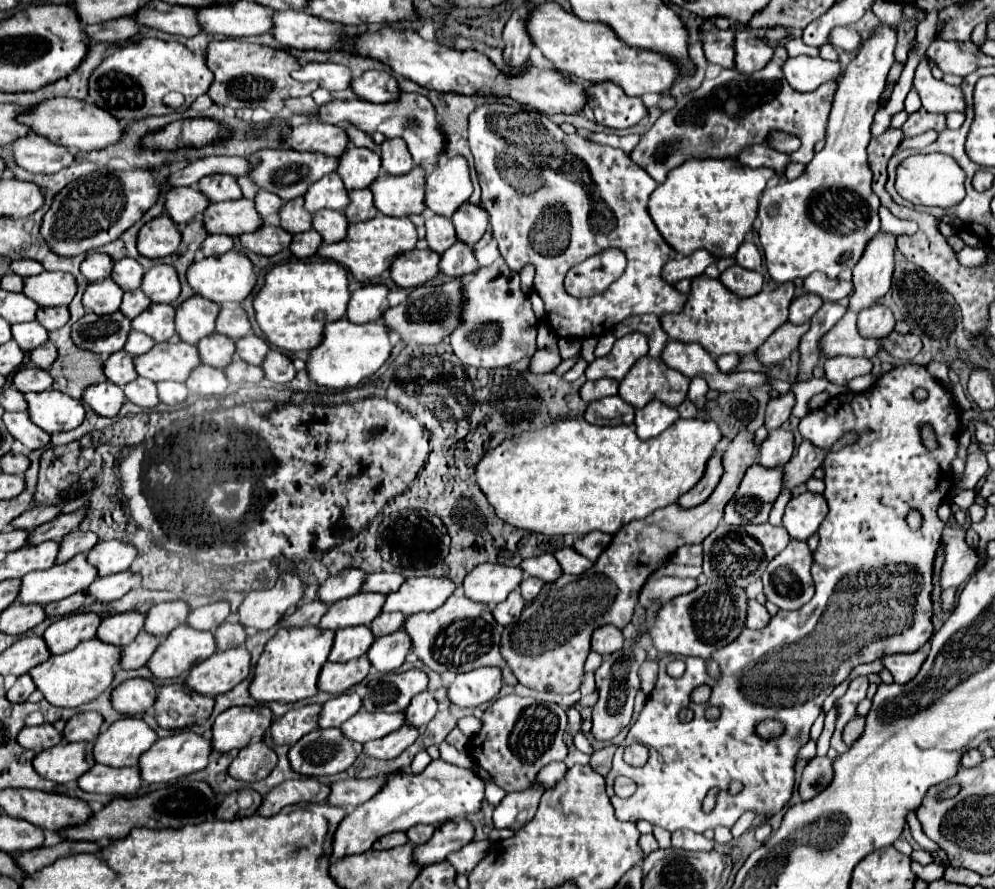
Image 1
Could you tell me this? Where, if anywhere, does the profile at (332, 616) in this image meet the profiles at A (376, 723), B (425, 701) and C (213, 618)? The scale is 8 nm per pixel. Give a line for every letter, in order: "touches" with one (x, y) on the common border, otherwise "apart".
A: apart
B: apart
C: apart

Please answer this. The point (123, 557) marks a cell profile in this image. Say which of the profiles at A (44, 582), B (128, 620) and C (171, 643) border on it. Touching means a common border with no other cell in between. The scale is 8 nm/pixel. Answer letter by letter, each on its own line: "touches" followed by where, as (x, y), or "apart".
A: touches (92, 565)
B: apart
C: apart

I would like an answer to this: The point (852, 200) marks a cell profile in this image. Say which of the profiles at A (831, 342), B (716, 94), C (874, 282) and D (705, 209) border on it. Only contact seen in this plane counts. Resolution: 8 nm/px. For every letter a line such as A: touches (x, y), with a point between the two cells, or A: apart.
A: apart
B: touches (830, 110)
C: touches (864, 248)
D: touches (758, 203)

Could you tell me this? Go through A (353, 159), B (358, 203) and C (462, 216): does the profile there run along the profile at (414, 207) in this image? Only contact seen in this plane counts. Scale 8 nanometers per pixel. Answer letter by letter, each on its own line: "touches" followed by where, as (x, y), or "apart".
A: touches (376, 178)
B: touches (373, 200)
C: apart

